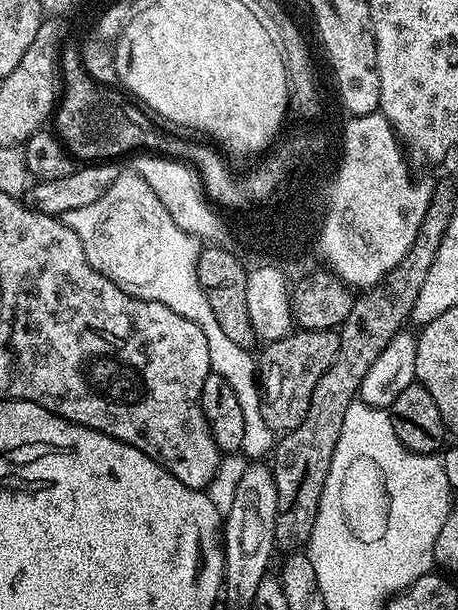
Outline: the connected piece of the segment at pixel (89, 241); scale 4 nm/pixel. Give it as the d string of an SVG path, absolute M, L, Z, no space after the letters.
M134 173L116 174L109 189L101 197L97 197L93 205L84 205L81 209L69 209L69 213L65 213L61 218L65 225L69 225L69 229L73 229L73 233L77 233L77 237L81 237L85 257L89 265L97 269L97 273L109 277L109 281L113 281L125 293L136 295L138 299L152 299L161 305L169 305L173 313L181 313L181 317L201 325L209 341L209 365L212 372L225 377L225 381L229 381L233 393L237 393L237 401L241 404L241 413L245 417L243 451L251 457L263 457L263 454L266 456L277 442L277 433L269 429L269 425L265 425L265 417L261 417L257 359L254 354L250 355L252 352L248 348L237 345L233 337L226 335L221 325L217 325L217 317L213 317L213 308L209 306L209 301L197 281L195 262L201 250L200 240L181 230L177 221L169 217L169 209L161 205L157 193L153 193L153 189L145 185L143 178Z

